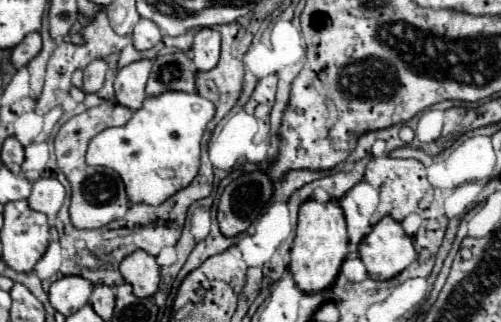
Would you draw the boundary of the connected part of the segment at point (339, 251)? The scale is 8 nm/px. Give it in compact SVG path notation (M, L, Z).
M316 200L304 202L300 208L296 238L294 238L294 246L290 252L290 266L288 266L296 286L306 294L316 294L330 288L340 272L346 254L348 254L346 220L338 202L334 200L326 204L320 204Z

